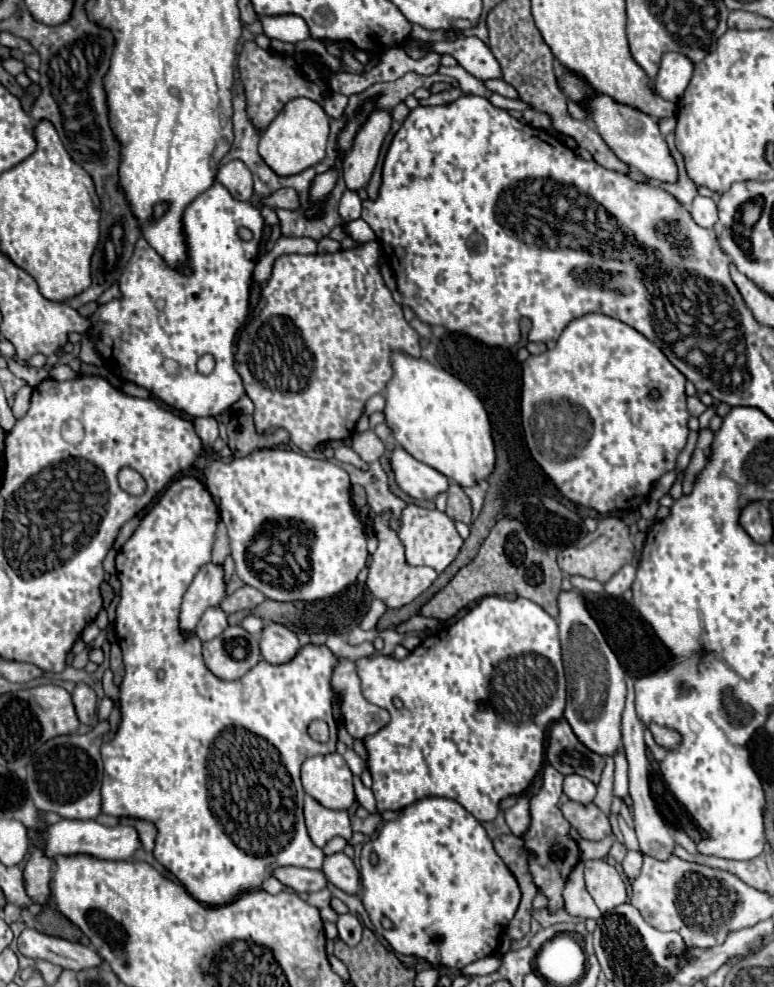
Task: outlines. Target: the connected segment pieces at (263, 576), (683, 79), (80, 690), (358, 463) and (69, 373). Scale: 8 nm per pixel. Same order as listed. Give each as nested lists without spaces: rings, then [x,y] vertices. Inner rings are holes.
[[[262,449],[244,459],[232,459],[232,463],[210,463],[206,469],[206,487],[214,497],[220,499],[220,517],[228,529],[238,577],[246,585],[262,591],[268,599],[316,601],[332,597],[346,585],[354,583],[360,569],[364,569],[368,559],[366,533],[352,507],[350,477],[342,467],[330,461],[310,459],[288,449]],[[260,535],[266,539],[266,545],[270,543],[270,547],[250,549]]]
[[[664,53],[660,71],[654,79],[656,91],[672,103],[678,103],[694,73],[694,63],[682,53]]]
[[[78,683],[72,693],[72,701],[76,707],[78,719],[84,725],[94,725],[96,723],[96,693],[94,693],[94,689],[86,683]]]
[[[340,445],[340,447],[336,447],[336,455],[334,455],[340,463],[350,463],[350,465],[354,465],[354,467],[358,467],[358,469],[368,469],[368,463],[364,463],[360,457],[358,457],[358,453],[354,451],[354,449],[350,449],[350,447],[346,447],[346,445]]]
[[[58,365],[58,367],[50,369],[50,377],[58,379],[58,381],[68,381],[68,379],[78,379],[80,375],[76,371],[72,371],[72,367],[68,367],[68,365]]]

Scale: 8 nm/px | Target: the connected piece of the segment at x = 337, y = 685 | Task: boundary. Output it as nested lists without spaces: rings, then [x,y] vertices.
[[[338,657],[338,665],[332,669],[332,691],[340,699],[340,713],[344,717],[344,727],[354,739],[364,739],[380,731],[390,715],[368,703],[360,691],[360,679],[354,661]]]

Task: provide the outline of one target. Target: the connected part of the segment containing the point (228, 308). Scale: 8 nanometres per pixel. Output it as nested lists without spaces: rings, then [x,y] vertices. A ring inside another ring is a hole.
[[[218,181],[198,195],[184,211],[184,233],[188,243],[188,265],[192,269],[190,275],[182,271],[170,269],[164,265],[162,257],[140,237],[136,243],[134,259],[130,259],[130,267],[122,273],[120,279],[120,295],[110,303],[98,307],[98,311],[90,317],[94,321],[92,333],[98,337],[98,353],[102,359],[120,375],[124,381],[132,381],[152,395],[162,399],[166,405],[184,411],[190,417],[216,417],[222,411],[230,409],[244,395],[242,379],[234,371],[234,337],[248,315],[248,297],[250,297],[250,279],[256,265],[258,243],[264,229],[264,219],[260,215],[260,195],[252,195],[250,201],[238,201],[222,187]],[[246,227],[252,231],[250,241],[242,241],[238,237],[238,229]],[[204,355],[214,355],[216,367],[210,375],[200,375],[196,371],[196,361]]]

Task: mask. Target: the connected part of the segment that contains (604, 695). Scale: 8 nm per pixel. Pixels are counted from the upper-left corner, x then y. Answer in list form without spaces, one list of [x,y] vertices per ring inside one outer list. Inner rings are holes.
[[[562,591],[560,593],[560,643],[562,659],[568,681],[568,703],[564,717],[570,723],[576,737],[594,753],[602,757],[614,757],[620,747],[620,717],[624,711],[626,681],[624,671],[610,651],[600,627],[594,623],[586,611],[584,599],[580,593]]]

